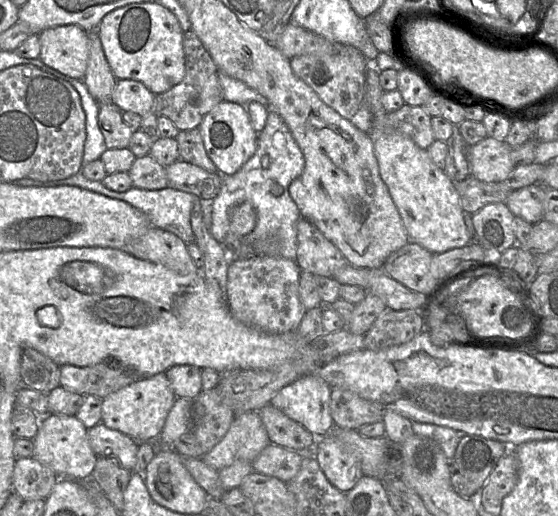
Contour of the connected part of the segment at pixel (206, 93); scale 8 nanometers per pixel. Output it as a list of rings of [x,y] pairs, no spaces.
[[[188,30],[183,35],[185,76],[170,90],[156,95],[154,112],[171,120],[179,131],[198,128],[204,116],[223,101],[222,87],[218,78],[218,68],[198,36]]]

